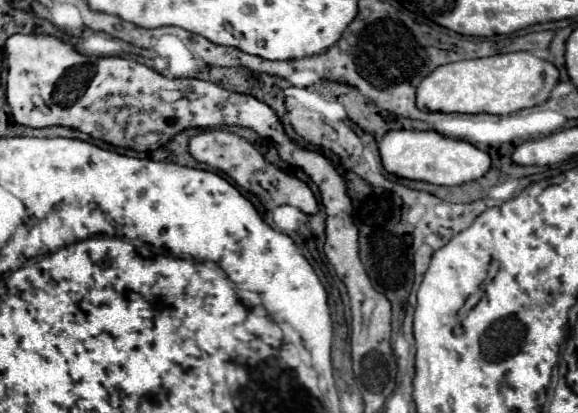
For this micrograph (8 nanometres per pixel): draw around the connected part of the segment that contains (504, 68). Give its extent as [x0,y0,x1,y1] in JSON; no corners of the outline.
[416,51,558,115]

